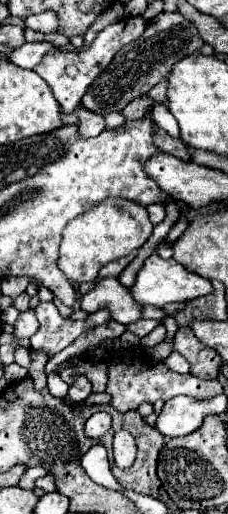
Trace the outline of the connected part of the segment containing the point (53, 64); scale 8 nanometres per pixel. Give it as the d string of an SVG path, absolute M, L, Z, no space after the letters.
M128 16L128 18L122 18L120 22L114 22L110 26L106 26L98 36L96 40L92 42L92 46L84 52L58 52L58 50L52 50L44 56L44 60L34 68L34 72L38 72L46 82L48 86L52 88L54 92L54 98L58 100L58 104L62 106L62 112L72 112L76 110L76 106L80 104L80 98L86 94L88 86L94 82L94 78L112 62L112 58L130 42L138 40L138 36L144 34L146 30L146 20L142 16Z

